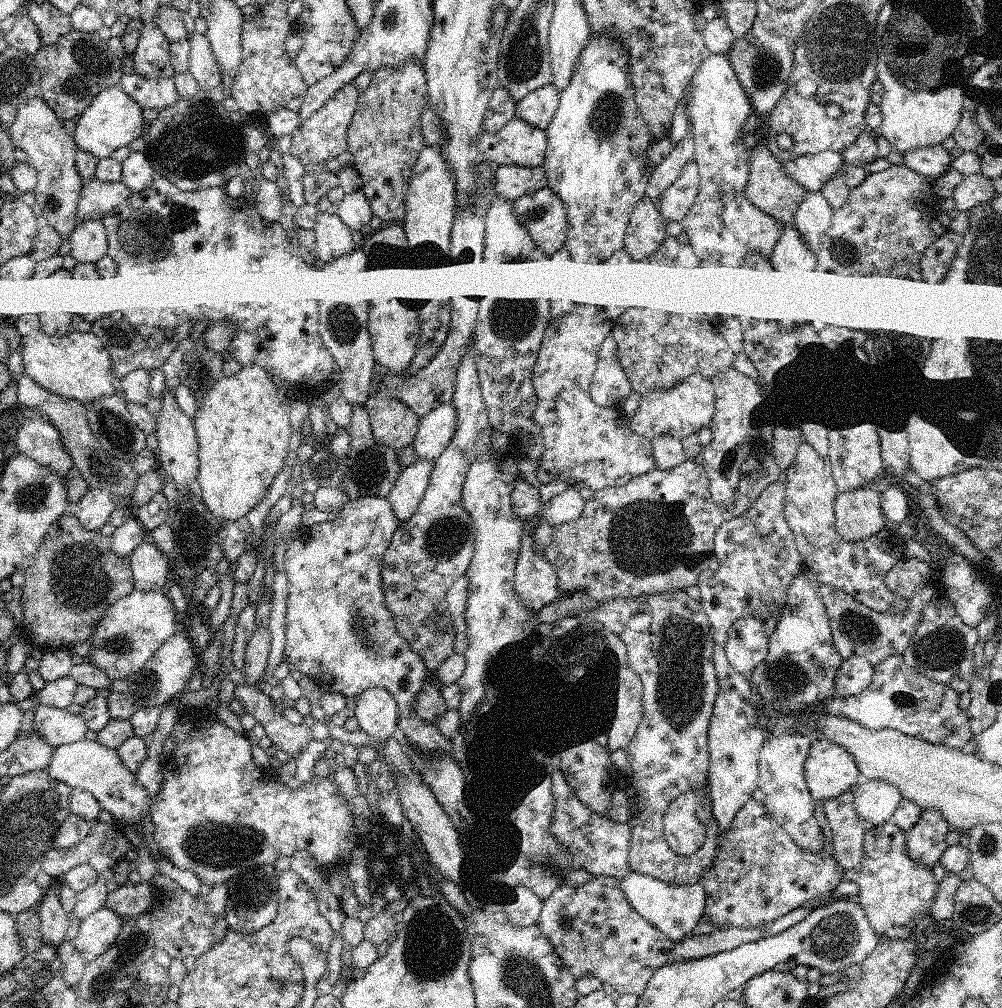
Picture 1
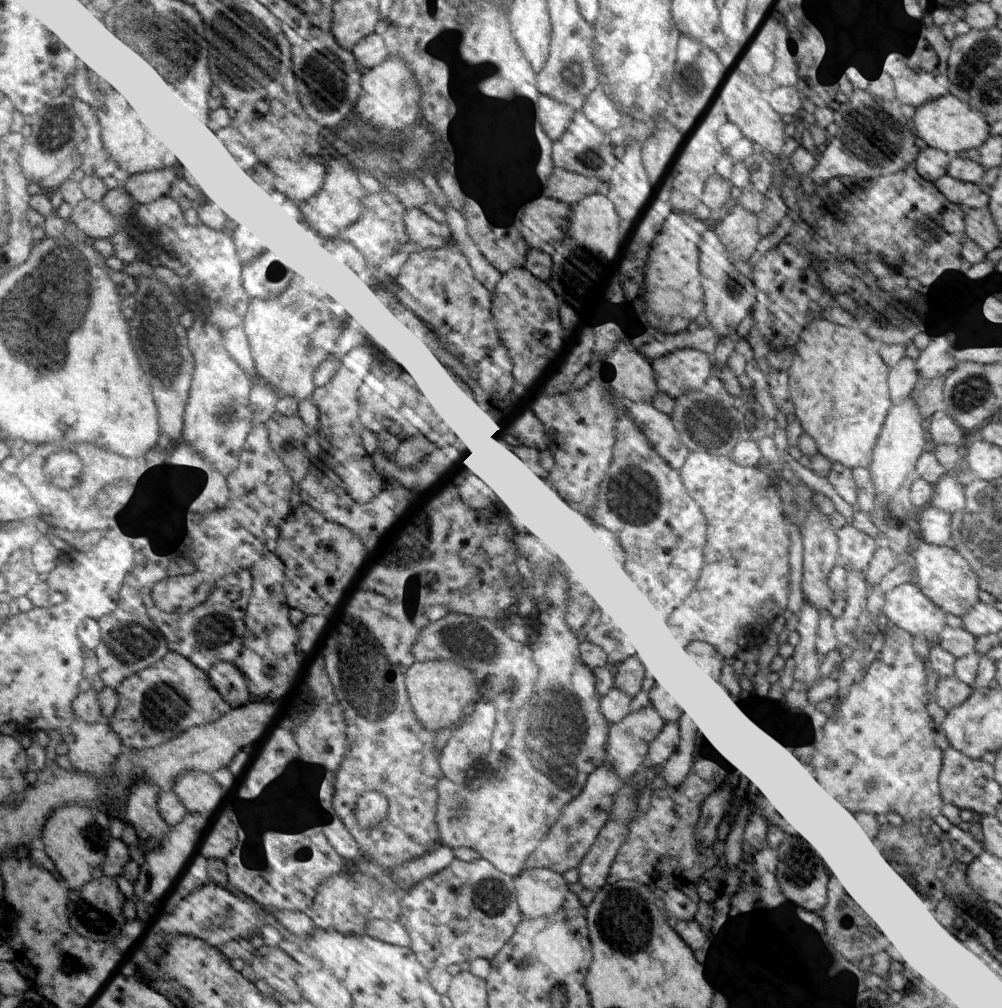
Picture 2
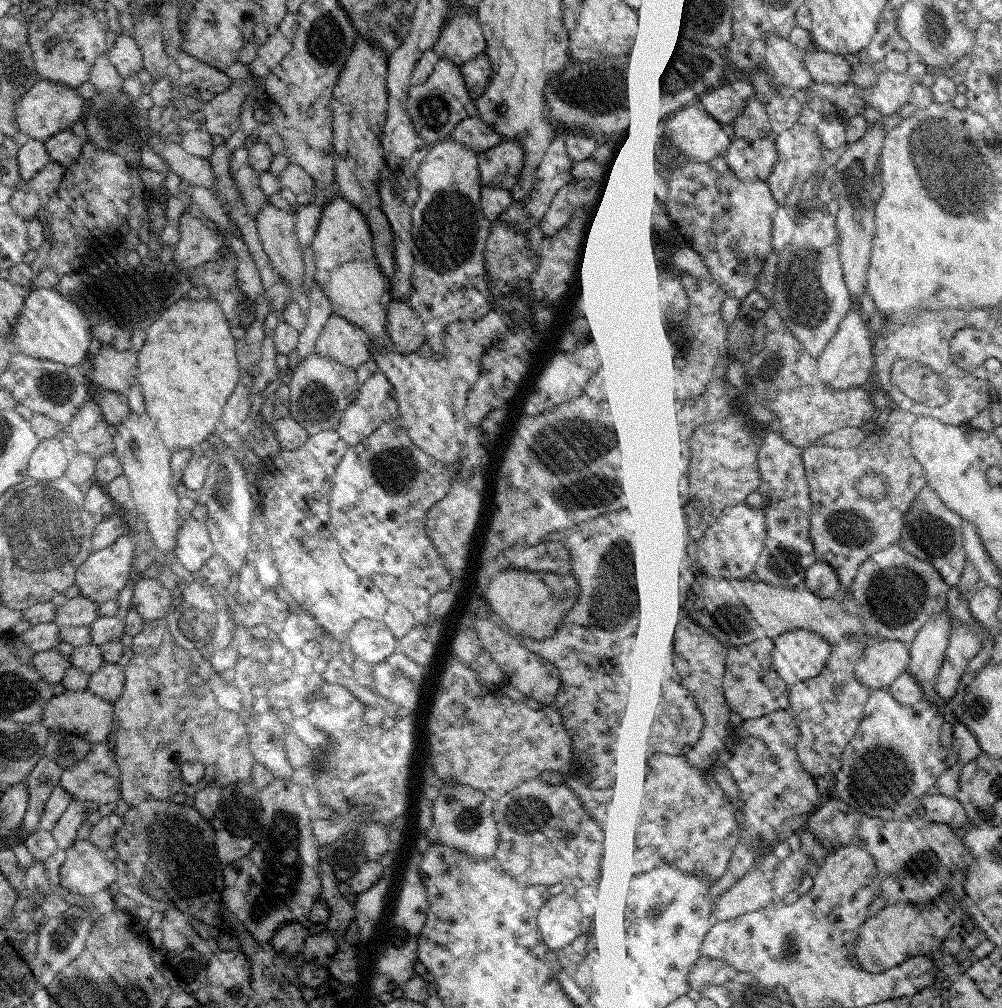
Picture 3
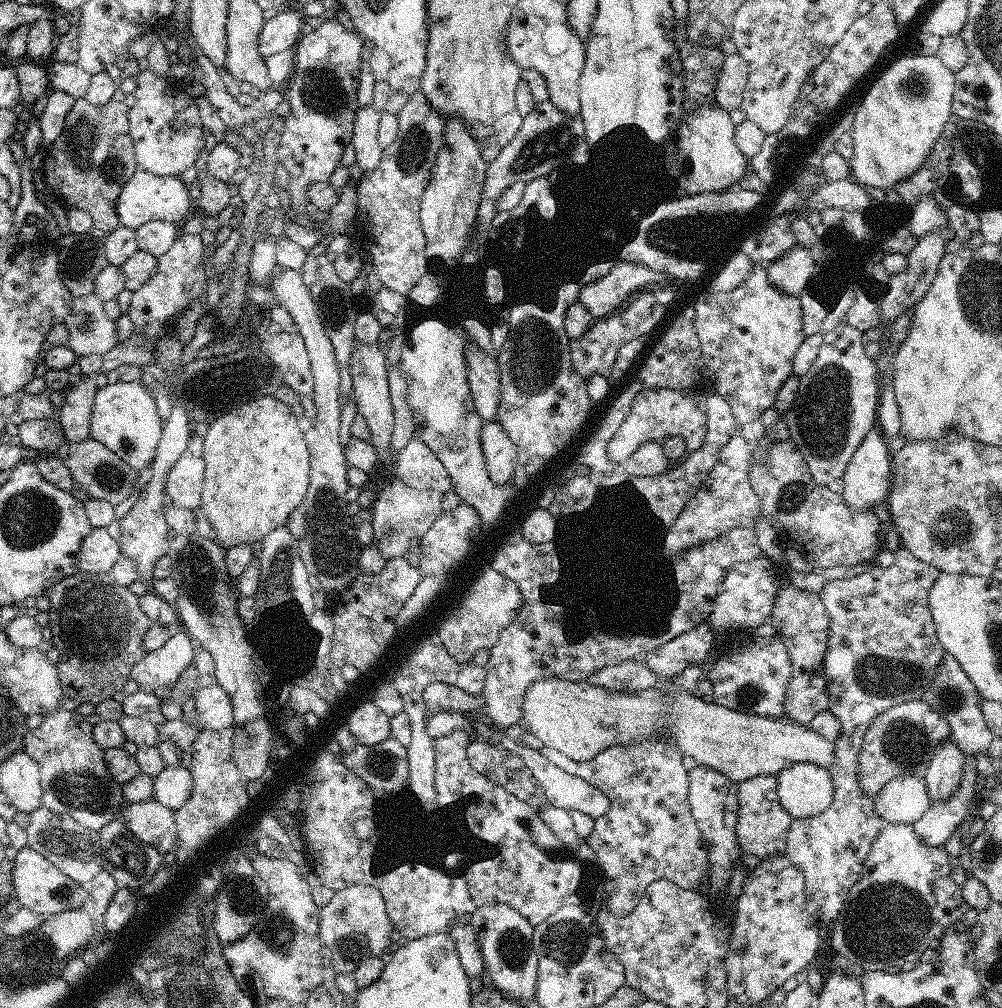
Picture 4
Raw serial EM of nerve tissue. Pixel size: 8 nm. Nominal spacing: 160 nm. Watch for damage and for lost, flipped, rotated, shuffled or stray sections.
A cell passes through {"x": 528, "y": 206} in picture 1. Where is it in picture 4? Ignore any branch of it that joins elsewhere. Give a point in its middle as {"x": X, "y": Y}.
{"x": 601, "y": 298}

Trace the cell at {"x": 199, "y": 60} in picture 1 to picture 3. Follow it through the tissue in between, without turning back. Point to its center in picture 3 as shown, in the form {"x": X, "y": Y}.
{"x": 125, "y": 54}

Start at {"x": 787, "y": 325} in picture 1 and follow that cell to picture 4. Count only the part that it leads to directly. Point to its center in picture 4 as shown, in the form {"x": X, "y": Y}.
{"x": 789, "y": 274}

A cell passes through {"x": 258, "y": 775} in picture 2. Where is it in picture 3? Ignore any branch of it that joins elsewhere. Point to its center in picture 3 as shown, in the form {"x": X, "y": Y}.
{"x": 752, "y": 688}

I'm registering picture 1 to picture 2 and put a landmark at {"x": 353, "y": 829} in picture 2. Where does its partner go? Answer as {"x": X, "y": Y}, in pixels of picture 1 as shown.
{"x": 698, "y": 849}

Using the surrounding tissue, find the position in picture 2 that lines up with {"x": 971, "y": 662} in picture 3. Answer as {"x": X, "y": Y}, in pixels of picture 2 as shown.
{"x": 97, "y": 777}

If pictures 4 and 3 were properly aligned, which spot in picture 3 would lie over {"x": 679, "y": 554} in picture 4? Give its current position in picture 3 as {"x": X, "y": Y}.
{"x": 600, "y": 425}

